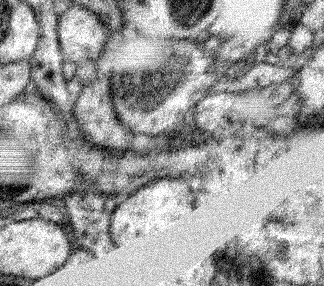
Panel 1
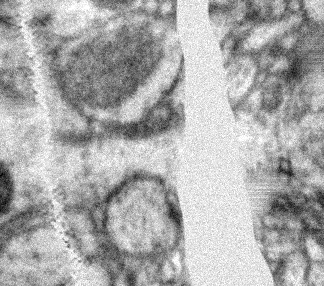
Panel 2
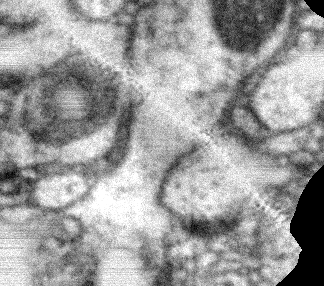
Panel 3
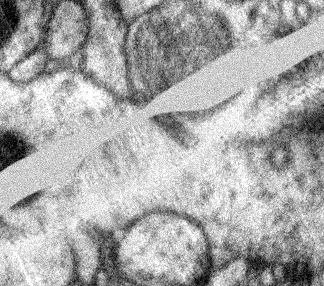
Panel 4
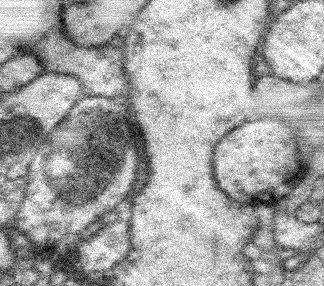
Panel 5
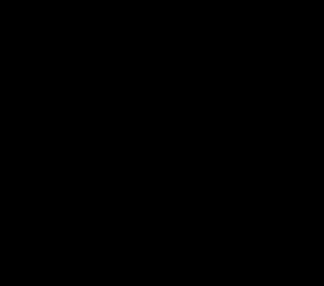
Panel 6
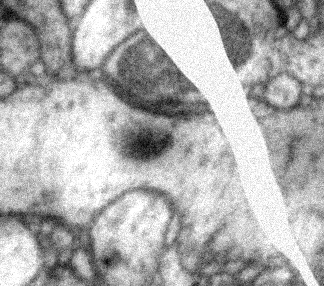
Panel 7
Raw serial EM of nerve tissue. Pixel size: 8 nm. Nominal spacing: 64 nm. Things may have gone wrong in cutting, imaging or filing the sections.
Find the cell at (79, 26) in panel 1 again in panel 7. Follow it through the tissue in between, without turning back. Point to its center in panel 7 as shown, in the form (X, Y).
(19, 44)

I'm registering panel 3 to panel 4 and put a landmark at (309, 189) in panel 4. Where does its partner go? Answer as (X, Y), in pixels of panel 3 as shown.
(75, 272)

